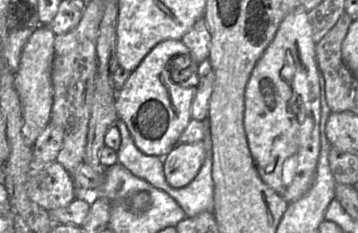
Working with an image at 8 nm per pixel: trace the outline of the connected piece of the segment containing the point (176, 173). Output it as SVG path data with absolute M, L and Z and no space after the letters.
M203 141L177 143L163 157L164 175L167 183L173 188L189 184L198 174L206 157Z

